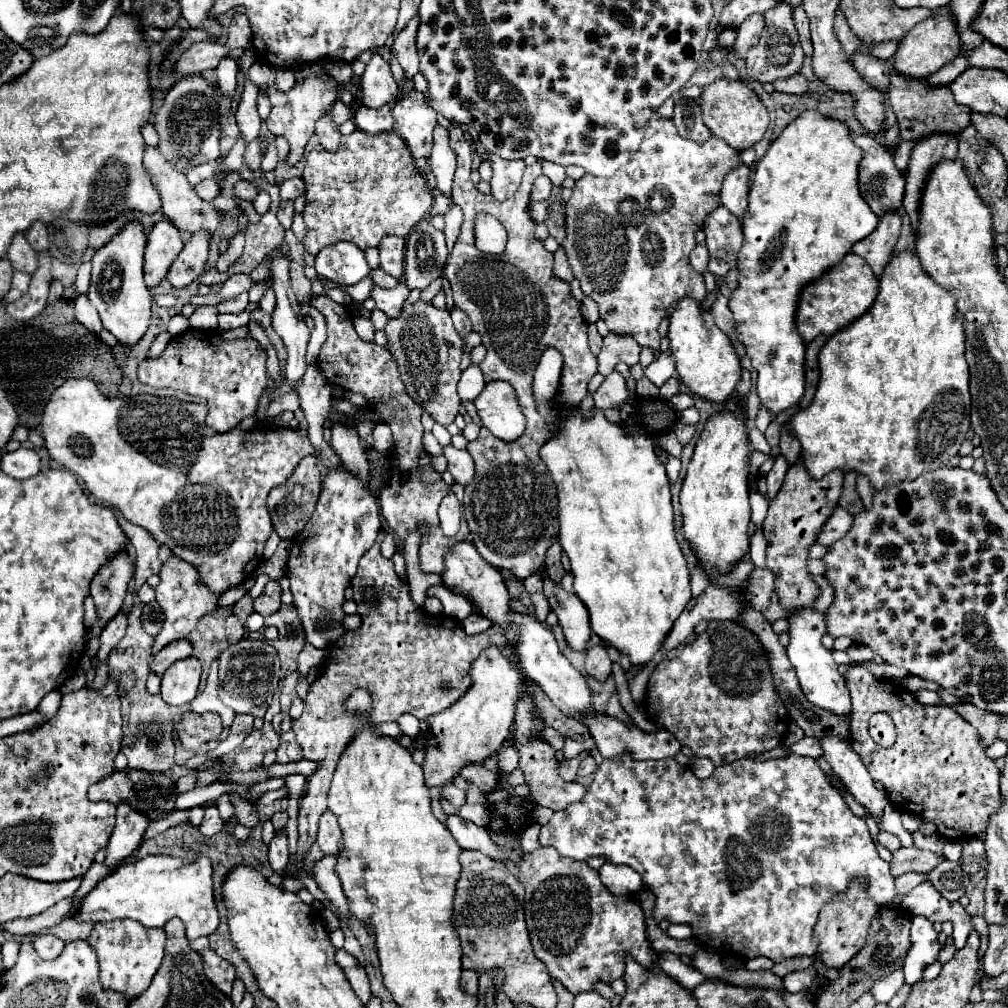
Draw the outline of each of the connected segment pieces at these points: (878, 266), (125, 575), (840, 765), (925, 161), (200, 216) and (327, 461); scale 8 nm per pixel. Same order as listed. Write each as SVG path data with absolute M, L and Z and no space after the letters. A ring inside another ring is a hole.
M889 210L879 218L879 226L861 242L853 246L853 254L867 260L867 264L873 268L875 276L883 272L887 262L891 260L891 252L899 240L901 230L901 216L897 210Z
M119 554L101 568L97 578L93 578L91 596L97 608L97 622L89 628L89 634L99 636L107 622L121 610L131 576L133 560L129 558L129 554Z
M825 736L821 740L821 746L825 750L825 760L831 764L835 774L841 778L845 788L853 794L853 798L869 810L869 814L875 816L875 820L881 820L883 808L889 802L889 796L885 790L875 788L873 778L869 776L865 764L855 754L849 742L837 738L837 736Z
M933 134L915 144L905 184L903 208L911 218L913 234L917 234L917 200L921 202L921 182L925 182L925 174L929 174L931 166L939 160L955 160L957 158L957 138L949 134Z
M147 146L145 148L145 158L143 158L143 164L147 168L147 172L153 176L153 184L159 188L159 194L161 194L161 200L163 200L163 214L181 230L181 232L215 232L219 228L219 224L223 222L223 214L221 210L217 210L211 202L205 202L197 196L197 192L193 190L193 186L187 182L185 174L181 170L175 170L175 166L171 166L165 156L153 148L153 146Z
M317 364L307 366L305 378L297 382L295 394L299 396L301 410L305 412L305 418L309 422L307 434L313 442L313 446L319 450L319 458L327 470L341 466L341 458L335 454L329 442L323 440L323 422L329 416L331 410L331 386L325 382L325 376L321 374L321 368Z

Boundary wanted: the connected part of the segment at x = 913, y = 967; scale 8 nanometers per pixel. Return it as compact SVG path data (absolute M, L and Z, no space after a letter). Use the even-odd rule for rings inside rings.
M913 916L911 926L911 948L905 954L903 964L903 976L907 984L915 984L923 978L923 972L927 966L937 962L941 944L937 940L937 932L933 928L933 922L921 916Z

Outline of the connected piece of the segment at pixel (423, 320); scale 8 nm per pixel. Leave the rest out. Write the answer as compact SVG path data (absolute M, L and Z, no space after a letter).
M419 300L415 304L405 304L401 316L395 318L395 320L391 318L387 322L385 334L389 336L389 346L387 348L389 348L389 352L393 354L397 366L399 366L401 380L405 382L407 394L423 410L427 410L437 424L449 426L455 420L455 416L459 414L459 410L461 410L461 400L459 400L459 394L457 394L457 382L459 382L459 376L461 376L459 362L461 362L461 344L463 344L461 342L461 336L453 328L451 314L447 310L433 308L433 304L425 304L423 300Z

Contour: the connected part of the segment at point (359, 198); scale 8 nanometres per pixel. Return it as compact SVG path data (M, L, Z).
M355 130L341 138L337 152L327 152L317 146L307 156L303 180L307 184L303 220L309 230L303 246L313 256L323 246L341 240L367 250L389 234L407 238L411 228L431 212L433 204L425 174L419 172L405 140L395 132L367 134Z

